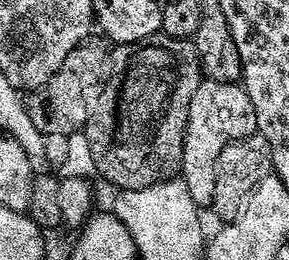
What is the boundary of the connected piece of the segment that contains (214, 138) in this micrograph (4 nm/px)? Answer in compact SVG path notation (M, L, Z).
M210 78L198 85L196 96L192 96L192 105L188 110L180 179L188 186L189 195L199 208L209 207L214 201L216 160L220 160L220 152L224 152L228 144L256 133L256 108L252 108L252 100L248 100L245 86L237 81L222 83Z

